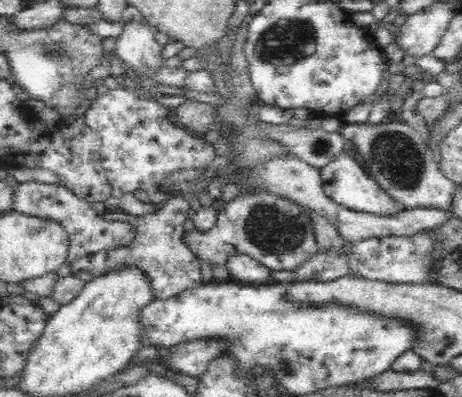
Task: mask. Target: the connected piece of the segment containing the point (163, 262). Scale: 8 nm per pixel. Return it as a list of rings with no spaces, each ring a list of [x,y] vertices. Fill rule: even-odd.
[[[182,194],[172,195],[163,204],[160,212],[138,217],[124,214],[122,210],[106,209],[102,216],[107,219],[126,221],[136,226],[136,238],[128,246],[120,246],[114,250],[102,250],[86,258],[79,258],[71,265],[72,274],[90,281],[102,275],[122,274],[128,270],[137,270],[147,282],[147,292],[154,297],[168,296],[183,286],[200,281],[200,261],[183,240],[185,229],[183,224],[192,213],[190,198]]]

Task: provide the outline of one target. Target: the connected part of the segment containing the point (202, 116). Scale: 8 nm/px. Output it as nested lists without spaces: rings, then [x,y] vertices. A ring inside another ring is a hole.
[[[184,99],[173,108],[173,119],[195,134],[201,135],[211,123],[211,106],[202,100]]]

